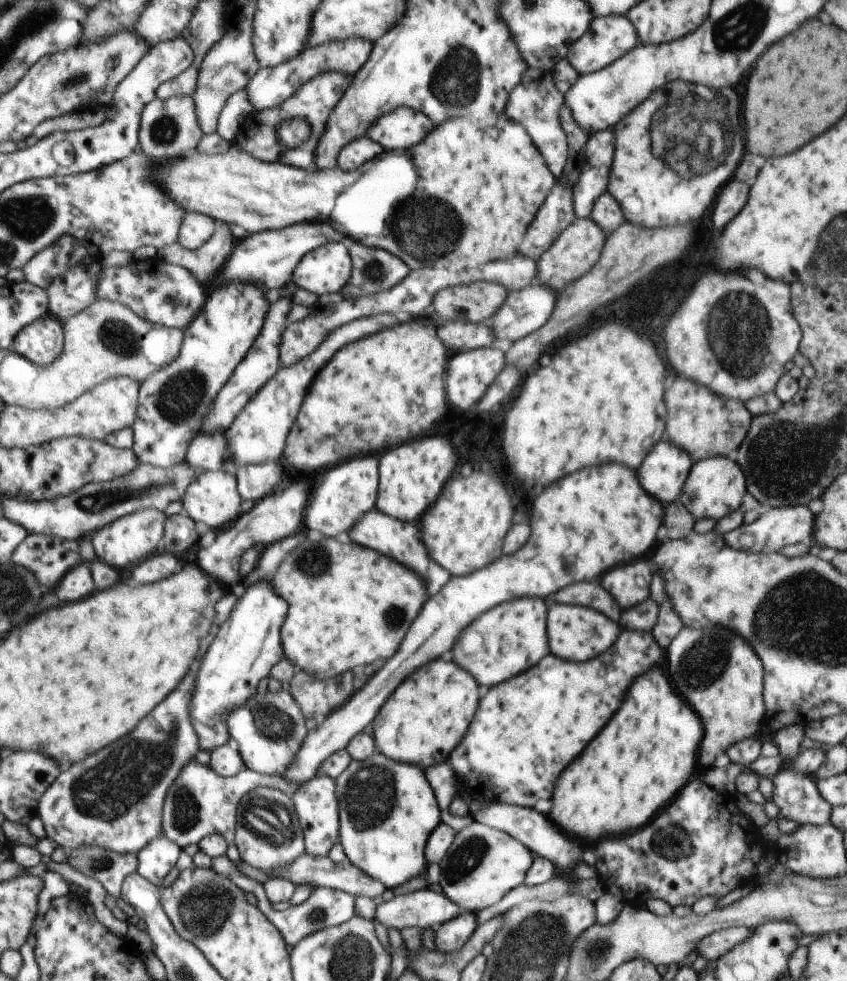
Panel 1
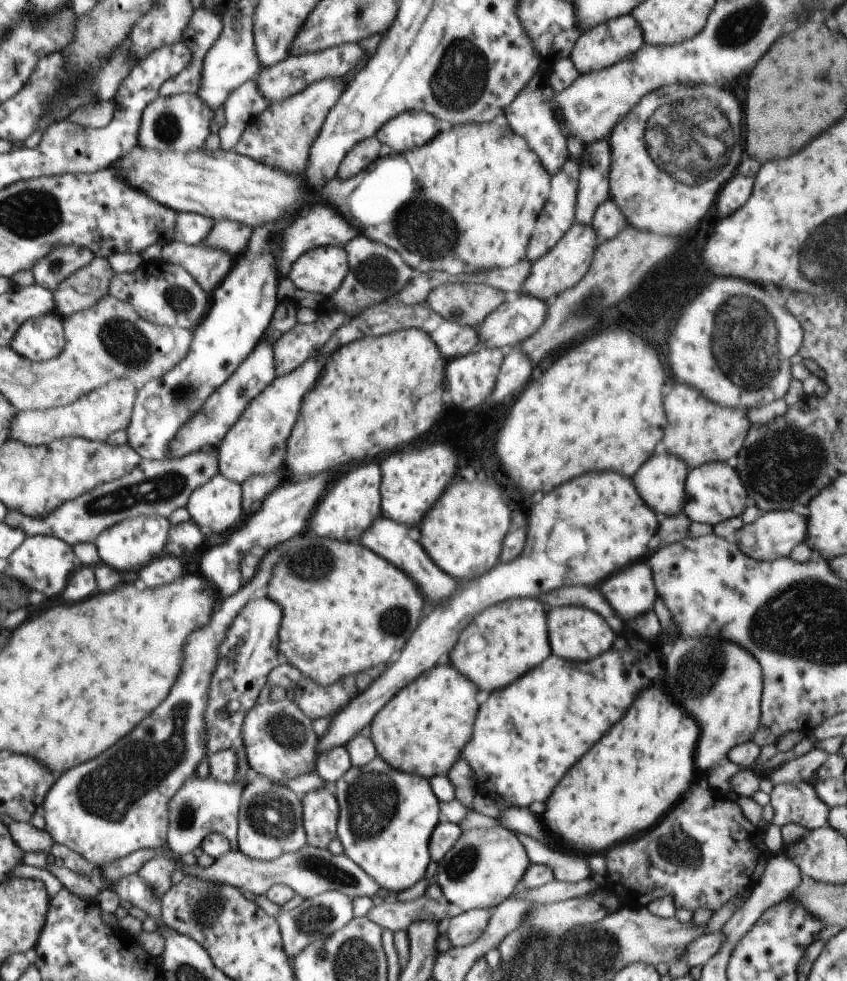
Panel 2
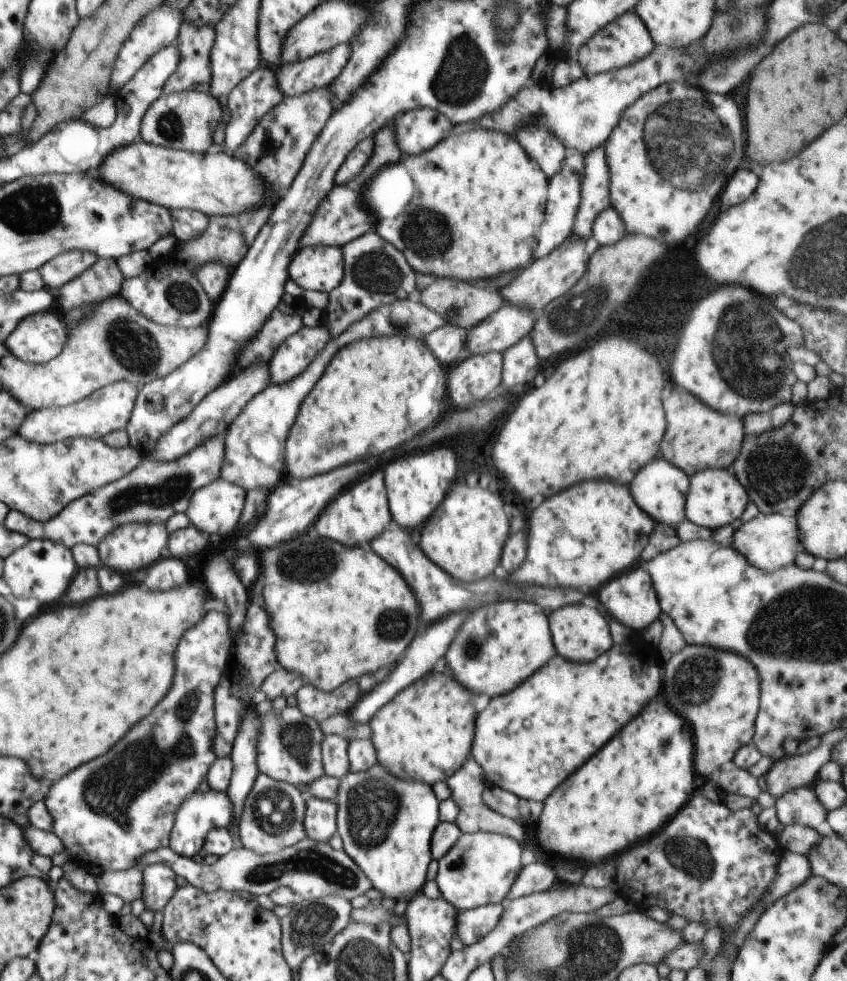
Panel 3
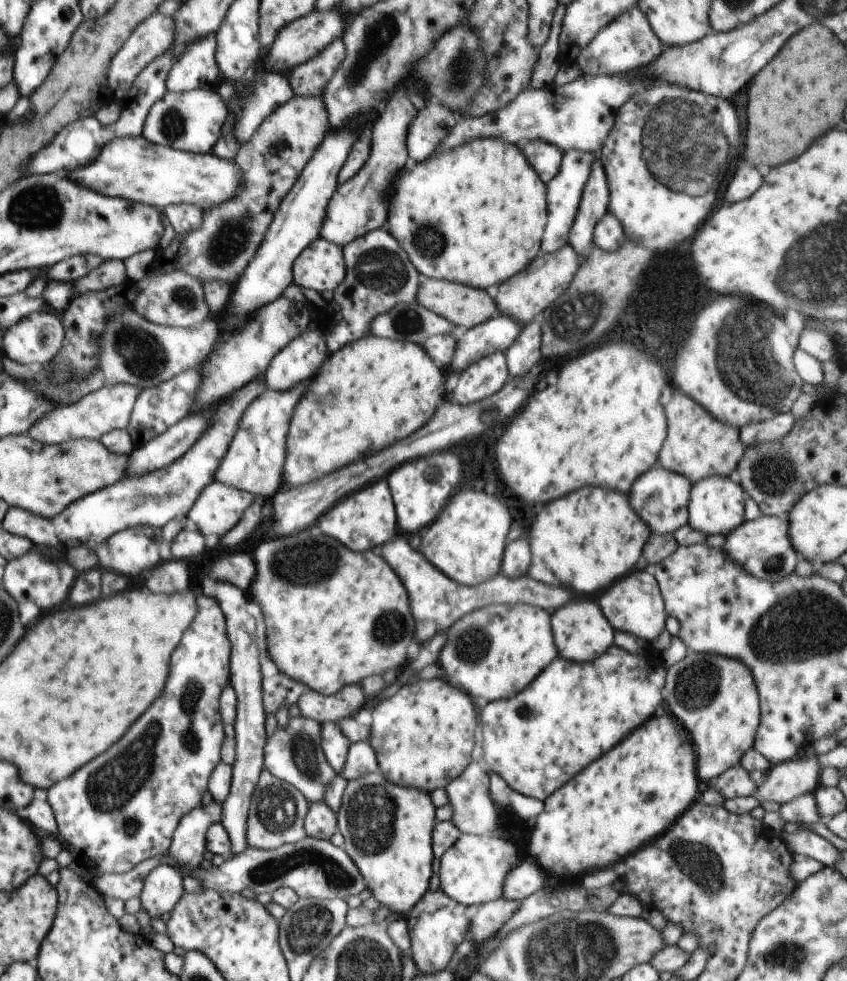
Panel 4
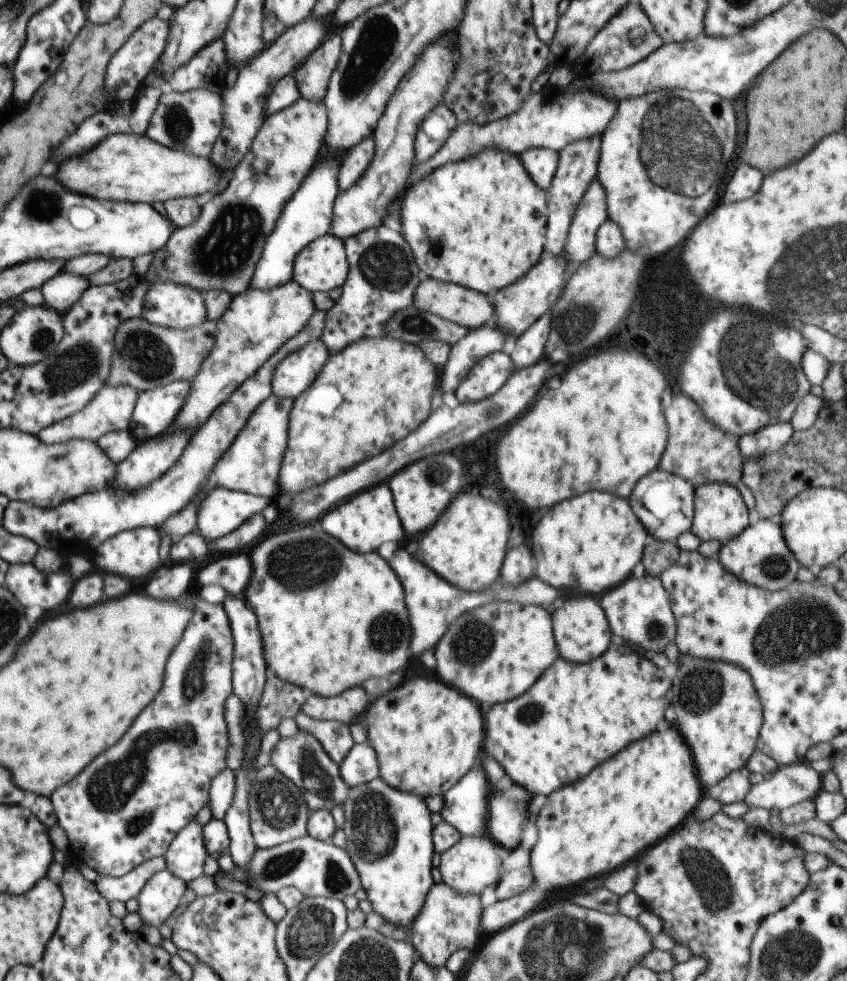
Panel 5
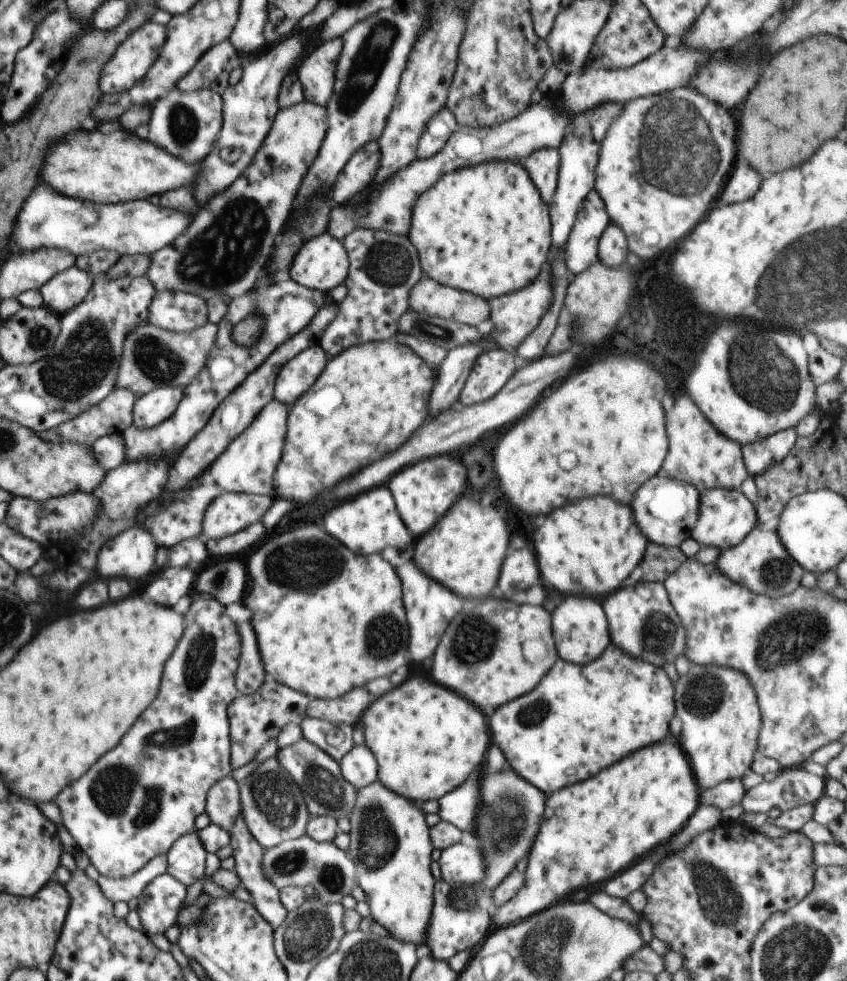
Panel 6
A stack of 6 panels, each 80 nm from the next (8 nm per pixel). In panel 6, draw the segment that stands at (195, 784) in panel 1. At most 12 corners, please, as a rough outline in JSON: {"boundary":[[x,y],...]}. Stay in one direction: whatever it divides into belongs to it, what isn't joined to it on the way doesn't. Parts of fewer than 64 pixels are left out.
{"boundary":[[197,831],[167,852],[167,873],[184,886],[205,876]]}

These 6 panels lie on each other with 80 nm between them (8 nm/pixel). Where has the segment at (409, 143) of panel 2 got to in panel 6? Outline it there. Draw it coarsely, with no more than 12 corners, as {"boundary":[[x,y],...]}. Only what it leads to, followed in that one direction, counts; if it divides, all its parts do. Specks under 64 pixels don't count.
{"boundary":[[447,108],[421,134],[418,158],[438,154],[459,127]]}

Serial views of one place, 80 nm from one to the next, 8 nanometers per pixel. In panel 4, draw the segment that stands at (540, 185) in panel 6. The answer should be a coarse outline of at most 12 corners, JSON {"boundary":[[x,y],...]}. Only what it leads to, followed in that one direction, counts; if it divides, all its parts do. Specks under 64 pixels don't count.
{"boundary":[[546,141],[522,152],[545,185],[558,174],[564,152]]}

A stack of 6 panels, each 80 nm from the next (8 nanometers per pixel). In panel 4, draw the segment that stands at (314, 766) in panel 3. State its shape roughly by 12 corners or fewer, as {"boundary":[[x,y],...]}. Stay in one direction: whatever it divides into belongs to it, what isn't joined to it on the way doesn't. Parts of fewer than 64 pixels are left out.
{"boundary":[[290,716],[266,739],[266,770],[308,802],[324,802],[338,774],[321,723]]}

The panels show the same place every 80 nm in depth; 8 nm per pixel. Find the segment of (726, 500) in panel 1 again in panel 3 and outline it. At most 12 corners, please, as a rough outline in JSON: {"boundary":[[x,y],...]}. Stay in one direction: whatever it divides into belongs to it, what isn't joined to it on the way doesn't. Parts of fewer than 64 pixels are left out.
{"boundary":[[731,469],[689,479],[687,519],[714,531],[750,502]]}

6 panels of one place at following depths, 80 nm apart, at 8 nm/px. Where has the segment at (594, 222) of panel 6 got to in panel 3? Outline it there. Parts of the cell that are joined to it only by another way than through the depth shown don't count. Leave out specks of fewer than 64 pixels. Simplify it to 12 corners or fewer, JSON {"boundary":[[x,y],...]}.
{"boundary":[[604,147],[585,154],[573,234],[592,237],[610,206]]}

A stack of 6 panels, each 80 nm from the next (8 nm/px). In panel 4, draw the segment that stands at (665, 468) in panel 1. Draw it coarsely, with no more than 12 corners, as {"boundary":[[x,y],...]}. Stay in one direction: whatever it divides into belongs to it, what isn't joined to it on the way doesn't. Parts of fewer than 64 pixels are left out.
{"boundary":[[661,466],[642,473],[630,504],[652,534],[688,524],[691,482]]}

